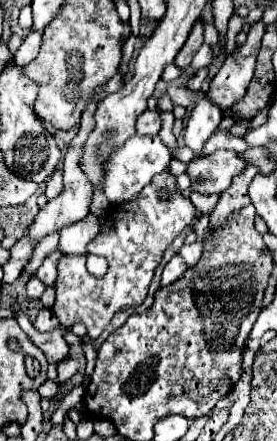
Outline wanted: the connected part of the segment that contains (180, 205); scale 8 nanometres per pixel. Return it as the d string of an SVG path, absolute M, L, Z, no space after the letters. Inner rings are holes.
M164 170L156 174L134 200L120 206L110 206L108 214L114 220L112 230L98 234L88 244L90 254L104 256L108 260L108 274L96 278L88 274L84 266L86 256L64 254L58 262L58 280L54 284L56 302L52 306L52 312L58 316L60 324L72 326L76 322L82 322L90 330L92 340L102 334L102 330L118 310L126 306L140 306L144 302L164 250L194 220L196 208L190 198L184 198L180 194L180 190L176 188L176 178L170 176L168 170ZM160 190L168 190L170 200L160 200Z

